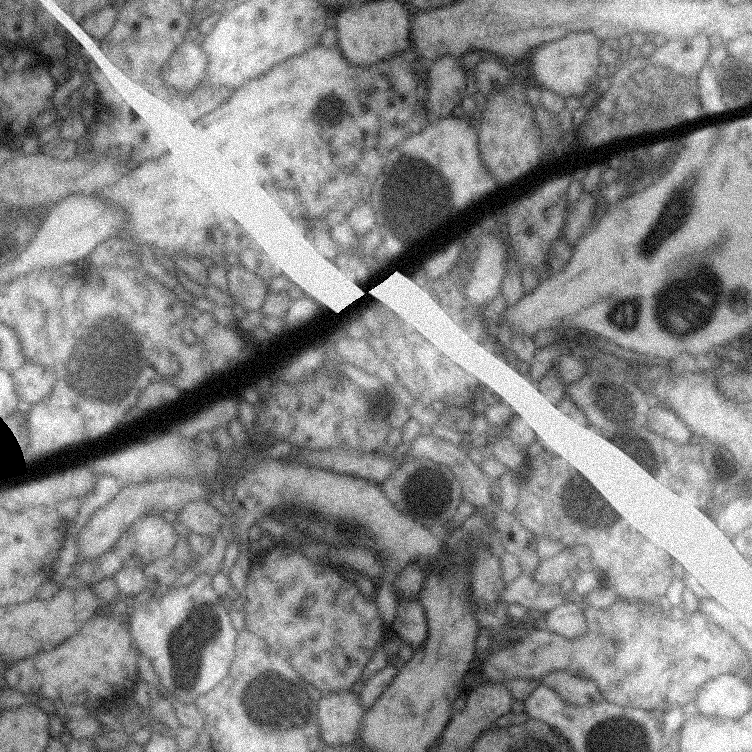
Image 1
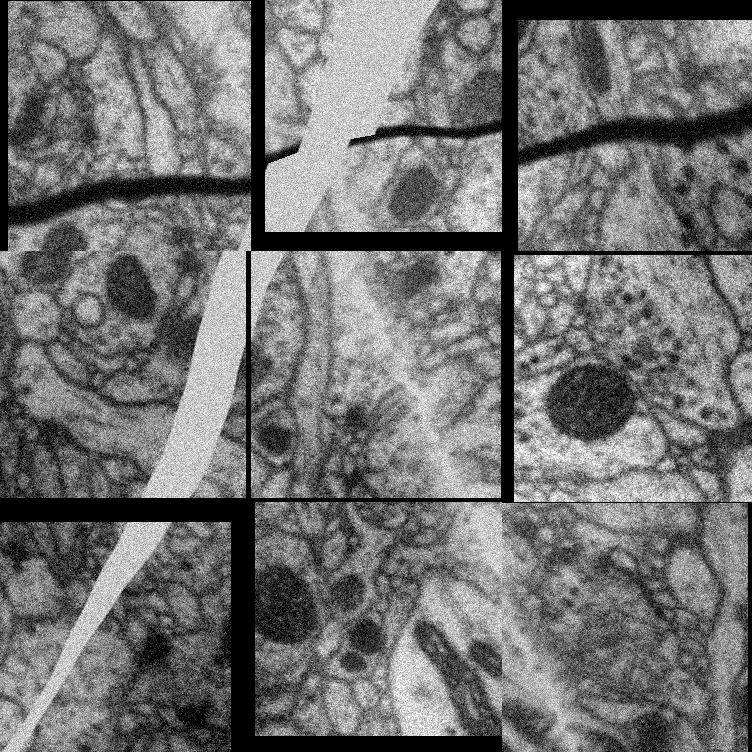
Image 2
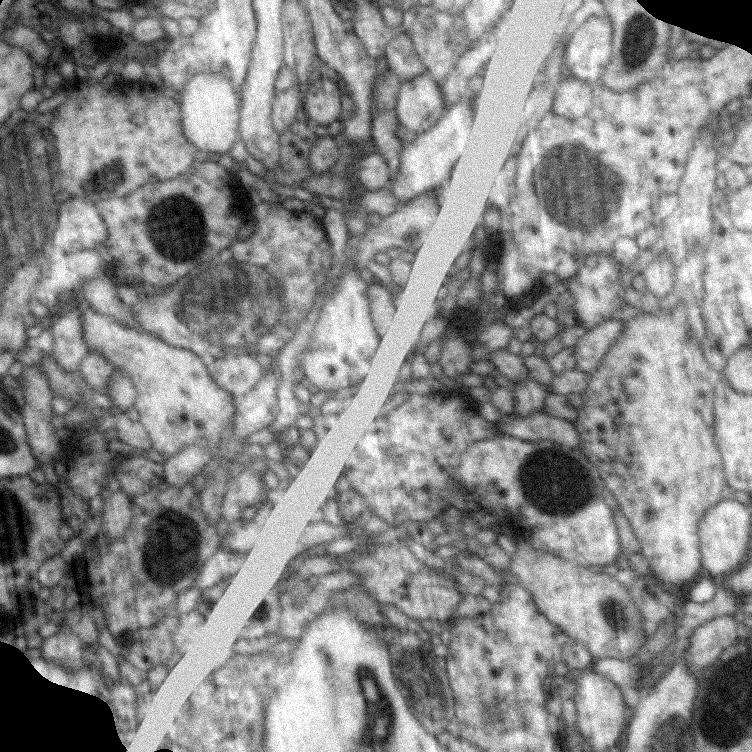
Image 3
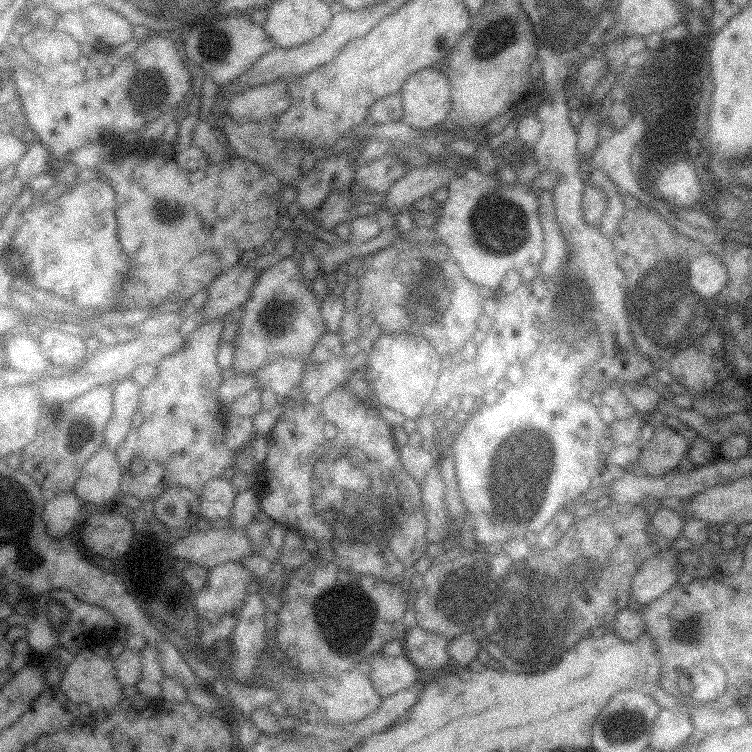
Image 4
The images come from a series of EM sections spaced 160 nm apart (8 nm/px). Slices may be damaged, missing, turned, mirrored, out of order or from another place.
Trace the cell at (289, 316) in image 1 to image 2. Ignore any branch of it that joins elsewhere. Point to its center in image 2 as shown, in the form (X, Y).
(534, 318)

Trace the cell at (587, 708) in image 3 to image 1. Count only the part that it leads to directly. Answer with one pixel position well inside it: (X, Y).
(569, 66)

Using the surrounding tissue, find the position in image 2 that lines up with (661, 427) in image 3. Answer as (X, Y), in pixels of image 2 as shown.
(674, 312)

